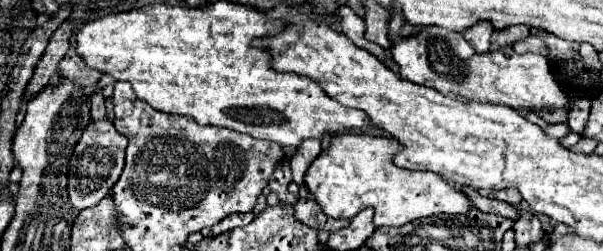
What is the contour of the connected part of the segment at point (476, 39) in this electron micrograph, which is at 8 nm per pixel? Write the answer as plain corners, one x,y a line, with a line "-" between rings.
479,22
479,26
473,26
473,30
465,30
463,38
475,48
477,54
485,54
491,44
491,32
489,22

